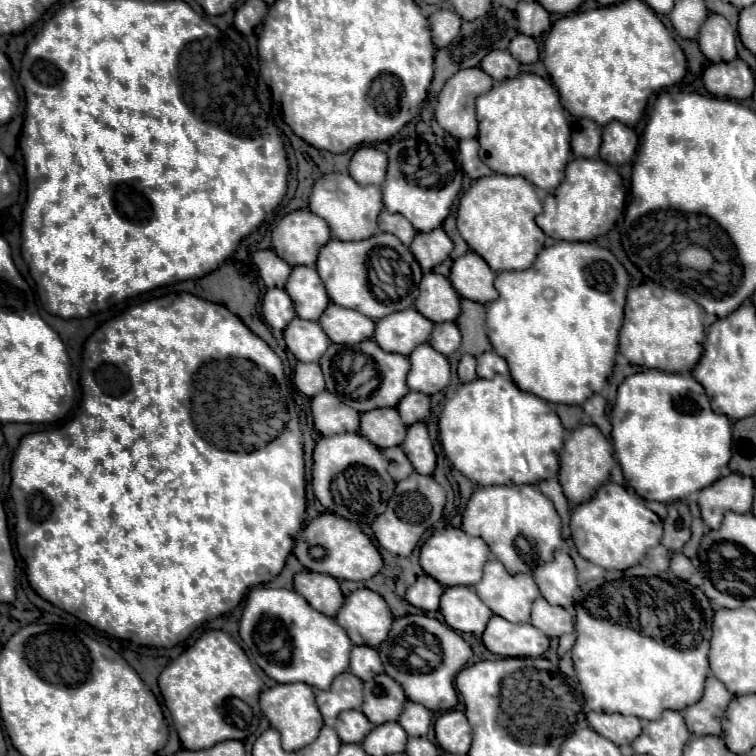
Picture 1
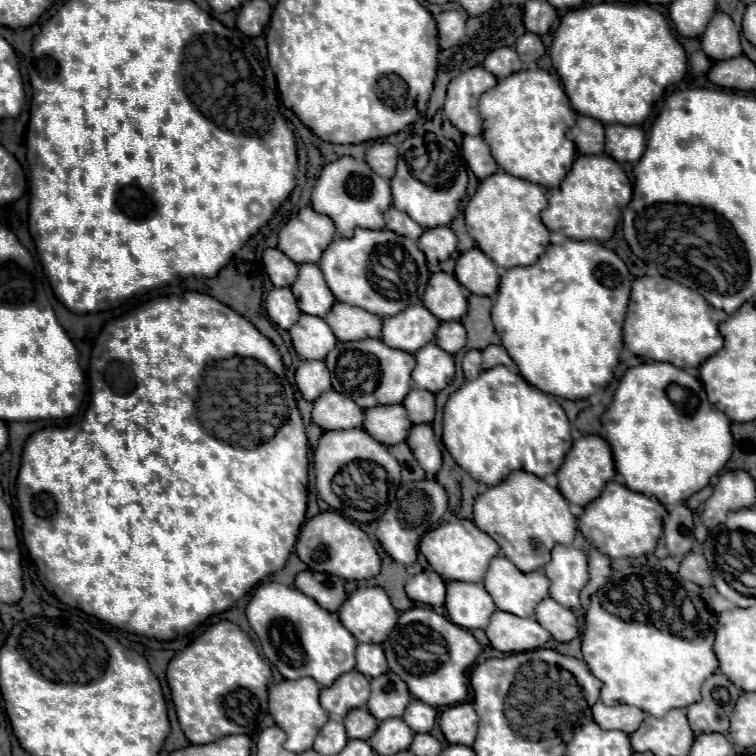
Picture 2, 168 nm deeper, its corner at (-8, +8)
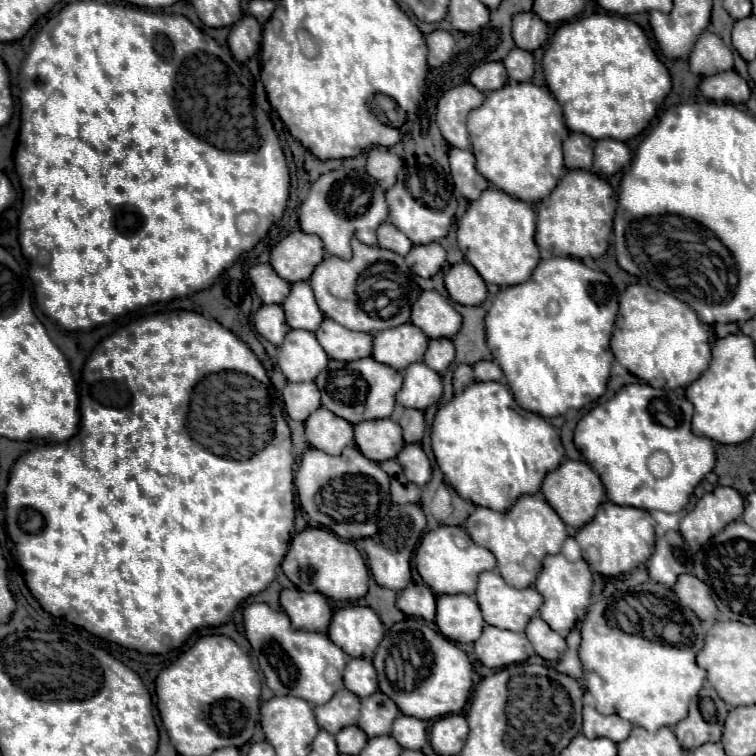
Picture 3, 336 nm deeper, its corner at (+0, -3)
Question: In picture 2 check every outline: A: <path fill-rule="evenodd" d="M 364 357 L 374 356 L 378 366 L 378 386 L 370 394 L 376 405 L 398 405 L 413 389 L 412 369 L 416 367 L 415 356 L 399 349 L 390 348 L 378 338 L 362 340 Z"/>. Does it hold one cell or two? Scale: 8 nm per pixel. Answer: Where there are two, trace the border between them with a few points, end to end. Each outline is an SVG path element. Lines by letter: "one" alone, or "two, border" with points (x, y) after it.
A: one

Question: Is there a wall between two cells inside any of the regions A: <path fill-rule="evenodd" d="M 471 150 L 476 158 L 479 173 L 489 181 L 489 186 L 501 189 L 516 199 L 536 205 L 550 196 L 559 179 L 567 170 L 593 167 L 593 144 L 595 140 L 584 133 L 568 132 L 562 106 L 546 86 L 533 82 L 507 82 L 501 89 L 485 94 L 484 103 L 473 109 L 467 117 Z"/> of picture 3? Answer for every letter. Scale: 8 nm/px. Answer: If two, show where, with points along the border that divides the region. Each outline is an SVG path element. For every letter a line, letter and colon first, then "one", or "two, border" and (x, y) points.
A: two, border (568, 132), (561, 144), (563, 165), (567, 169)

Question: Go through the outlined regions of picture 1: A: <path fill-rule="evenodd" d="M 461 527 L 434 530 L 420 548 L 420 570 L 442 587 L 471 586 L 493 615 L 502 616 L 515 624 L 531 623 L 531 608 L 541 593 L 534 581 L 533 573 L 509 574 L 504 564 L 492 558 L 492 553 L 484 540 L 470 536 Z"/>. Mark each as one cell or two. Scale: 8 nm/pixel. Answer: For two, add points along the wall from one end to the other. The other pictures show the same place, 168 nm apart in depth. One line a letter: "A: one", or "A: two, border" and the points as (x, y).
A: two, border (491, 558), (483, 565), (482, 575), (473, 587)

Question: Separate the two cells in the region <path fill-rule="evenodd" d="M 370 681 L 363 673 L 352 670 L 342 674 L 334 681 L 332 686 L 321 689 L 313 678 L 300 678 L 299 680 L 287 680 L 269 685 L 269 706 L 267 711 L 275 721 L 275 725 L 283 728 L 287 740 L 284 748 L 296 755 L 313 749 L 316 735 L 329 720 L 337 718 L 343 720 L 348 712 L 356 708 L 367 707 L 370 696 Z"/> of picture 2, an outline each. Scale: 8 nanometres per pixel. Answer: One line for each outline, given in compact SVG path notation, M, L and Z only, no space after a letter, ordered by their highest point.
M356 669L342 674L332 686L321 689L320 705L330 718L343 720L348 712L356 708L367 707L370 681L371 679L357 672Z
M300 678L299 680L287 680L269 685L269 706L267 711L275 721L275 725L283 728L287 740L284 741L284 748L296 755L313 749L316 735L329 720L330 715L320 705L320 685L313 678Z

